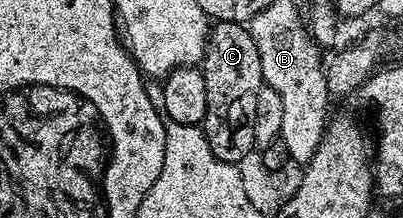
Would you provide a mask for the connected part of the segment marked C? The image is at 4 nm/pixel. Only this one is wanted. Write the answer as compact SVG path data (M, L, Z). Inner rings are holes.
M215 22L206 41L206 53L202 56L200 70L204 85L208 88L208 109L200 124L214 156L225 163L237 165L242 158L255 150L254 126L256 125L256 97L264 86L261 75L260 56L249 30L241 23Z

